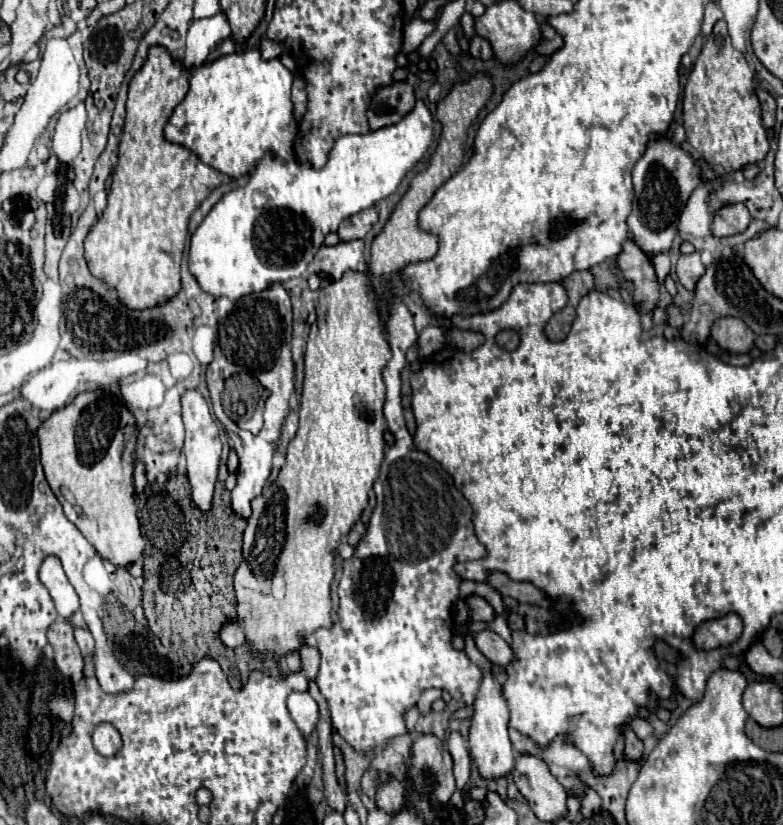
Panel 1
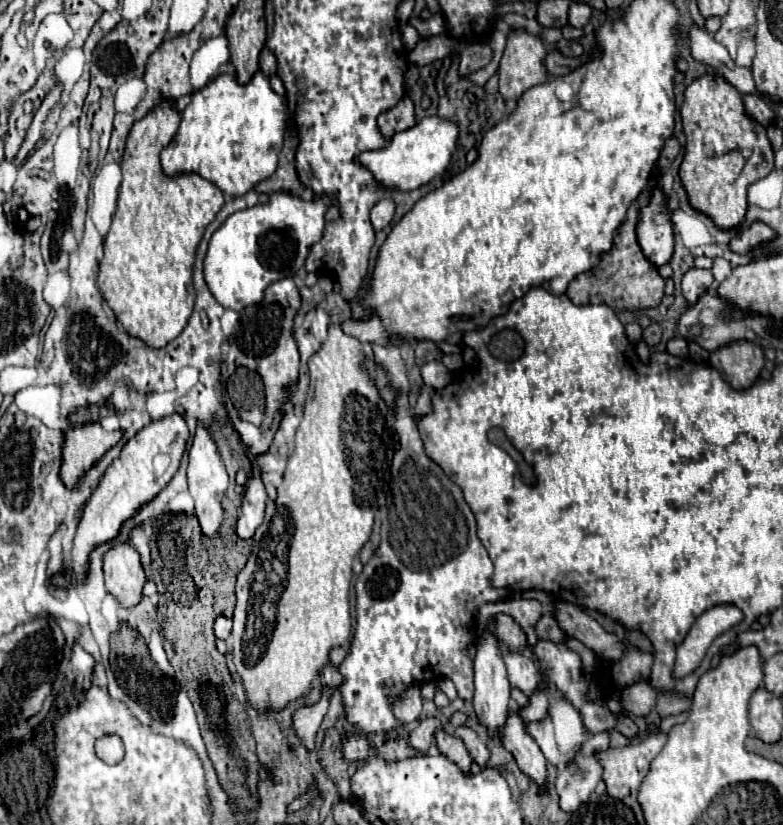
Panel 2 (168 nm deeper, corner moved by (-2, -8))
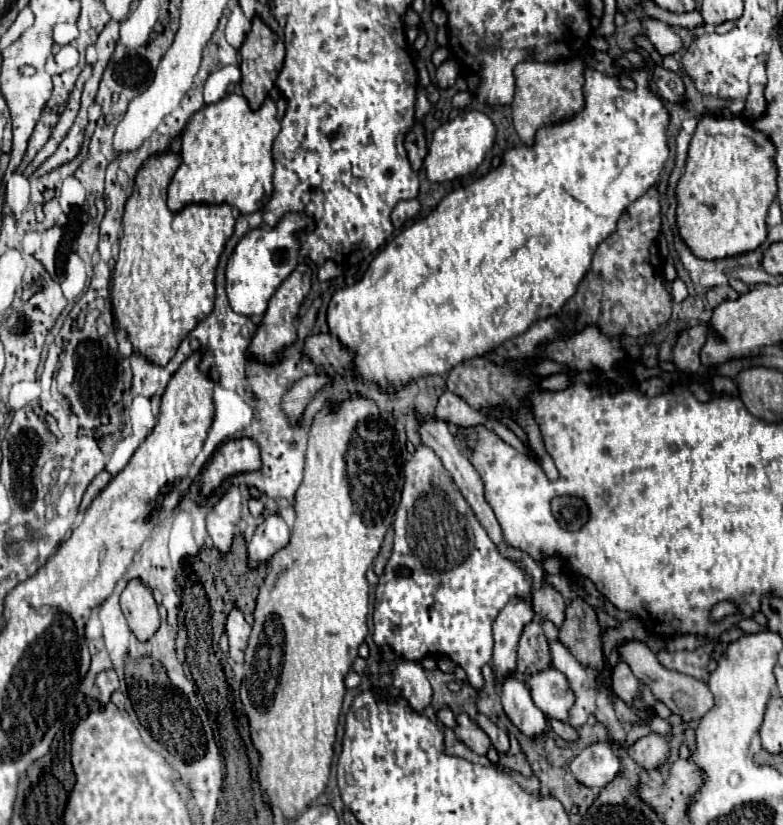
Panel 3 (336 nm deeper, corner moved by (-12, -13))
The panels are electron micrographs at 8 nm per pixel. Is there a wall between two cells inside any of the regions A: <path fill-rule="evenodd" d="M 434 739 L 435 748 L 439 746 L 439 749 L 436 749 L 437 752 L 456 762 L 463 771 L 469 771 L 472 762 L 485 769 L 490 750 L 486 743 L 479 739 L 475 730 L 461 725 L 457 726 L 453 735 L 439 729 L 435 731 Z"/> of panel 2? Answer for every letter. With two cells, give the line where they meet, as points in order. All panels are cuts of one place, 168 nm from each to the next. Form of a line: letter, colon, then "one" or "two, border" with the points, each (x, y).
A: two, border (455, 735), (464, 743), (474, 761)

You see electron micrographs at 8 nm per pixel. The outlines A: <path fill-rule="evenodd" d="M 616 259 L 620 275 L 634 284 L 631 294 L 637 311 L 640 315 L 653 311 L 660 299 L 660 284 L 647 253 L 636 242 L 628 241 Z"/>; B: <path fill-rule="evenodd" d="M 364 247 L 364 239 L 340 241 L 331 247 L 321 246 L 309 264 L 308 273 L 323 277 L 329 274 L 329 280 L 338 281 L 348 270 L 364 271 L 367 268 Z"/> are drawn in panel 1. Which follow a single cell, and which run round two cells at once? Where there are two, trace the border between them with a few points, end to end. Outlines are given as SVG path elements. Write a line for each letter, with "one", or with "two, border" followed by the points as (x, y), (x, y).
A: one
B: one

